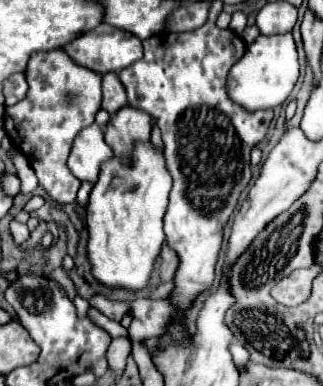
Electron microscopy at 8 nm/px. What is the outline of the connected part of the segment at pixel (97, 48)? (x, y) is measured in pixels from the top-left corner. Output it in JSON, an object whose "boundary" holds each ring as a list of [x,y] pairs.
{"boundary":[[[100,24],[94,30],[90,30],[88,34],[80,34],[80,38],[74,38],[72,42],[68,42],[68,46],[62,46],[62,50],[76,60],[76,64],[94,70],[98,74],[106,74],[106,72],[120,72],[124,68],[128,68],[132,62],[142,58],[142,42],[124,32],[124,30],[116,30],[108,24]]]}

